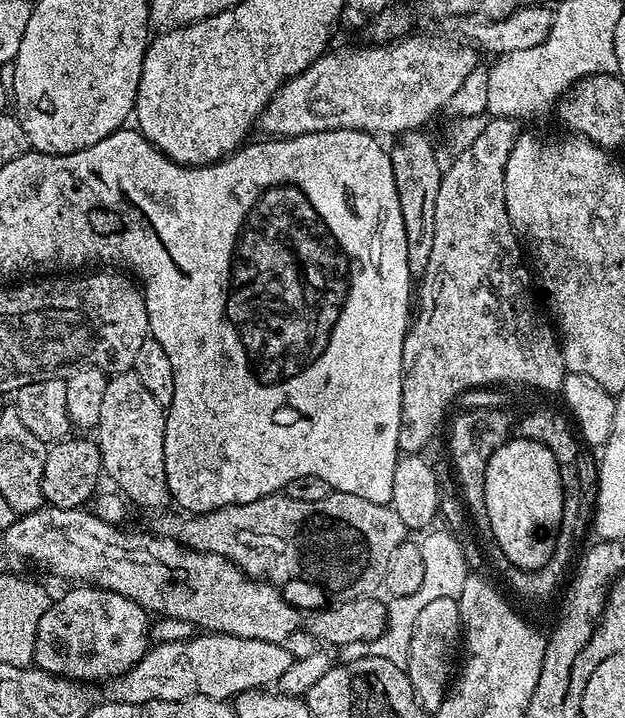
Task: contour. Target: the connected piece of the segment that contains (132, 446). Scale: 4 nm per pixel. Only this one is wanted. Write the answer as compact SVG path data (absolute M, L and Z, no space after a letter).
M117 372L109 379L103 395L101 418L94 429L94 439L100 445L103 471L107 475L109 472L117 484L115 487L140 508L164 508L170 504L164 449L165 415L165 405L159 404L150 395L150 390L138 382L135 372Z

